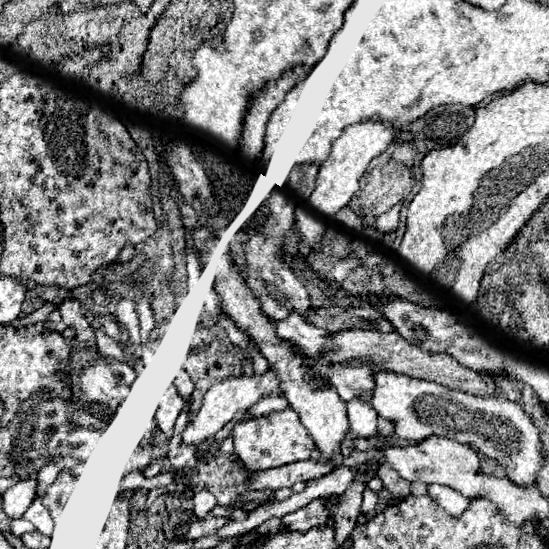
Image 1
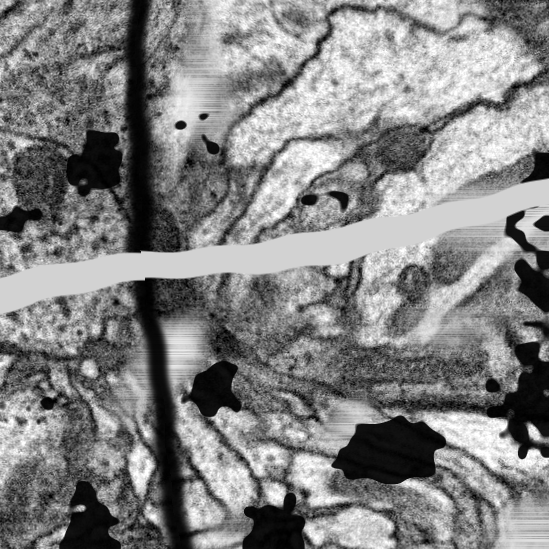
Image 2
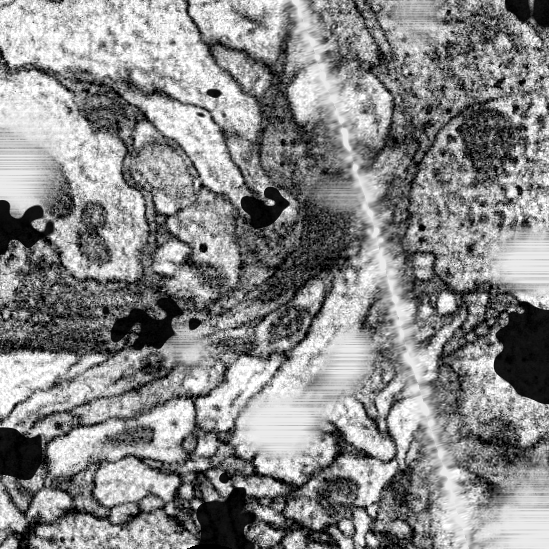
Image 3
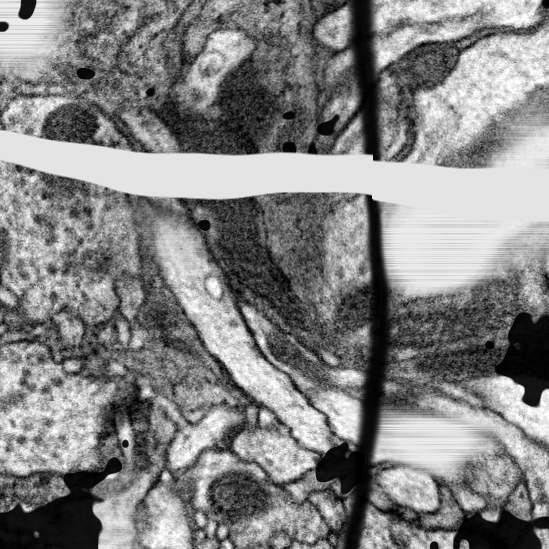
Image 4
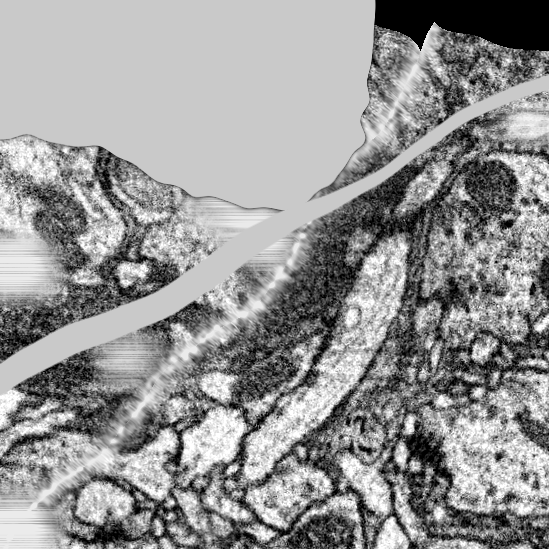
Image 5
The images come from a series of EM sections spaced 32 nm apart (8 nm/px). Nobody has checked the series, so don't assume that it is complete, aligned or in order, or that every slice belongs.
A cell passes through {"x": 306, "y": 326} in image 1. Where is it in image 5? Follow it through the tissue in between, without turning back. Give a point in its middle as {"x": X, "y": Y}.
{"x": 215, "y": 442}

